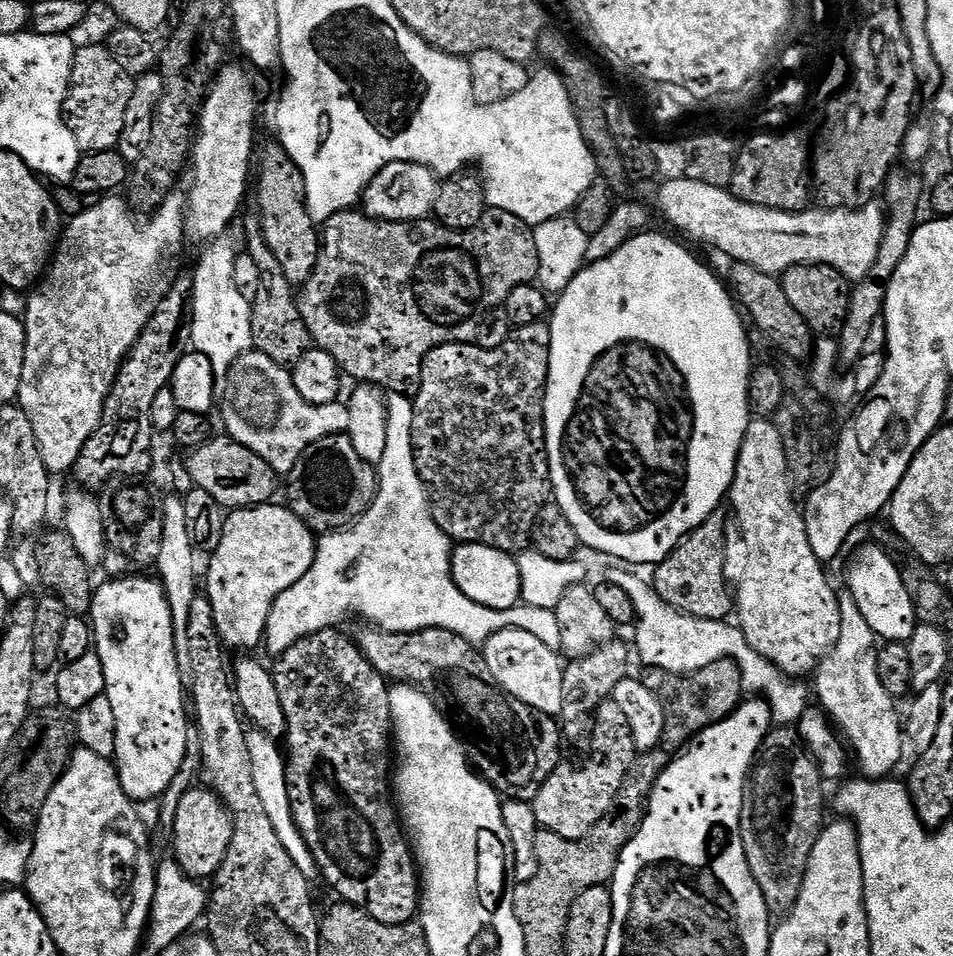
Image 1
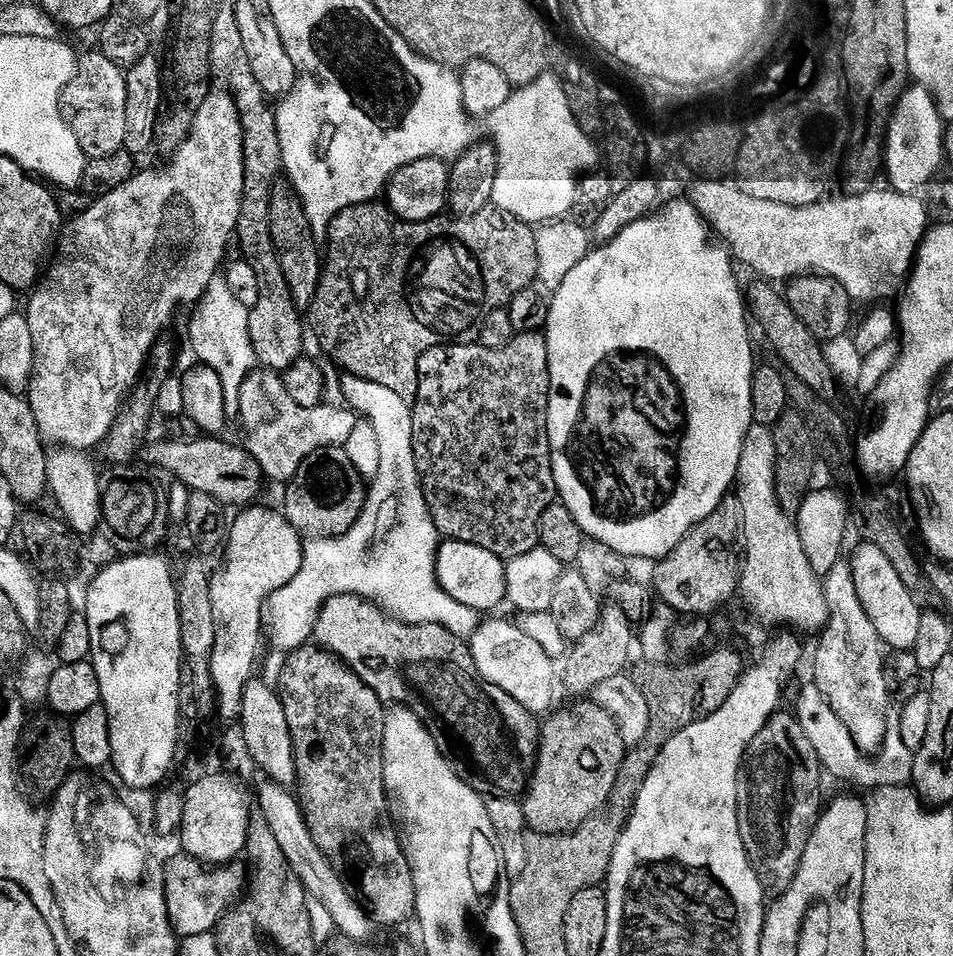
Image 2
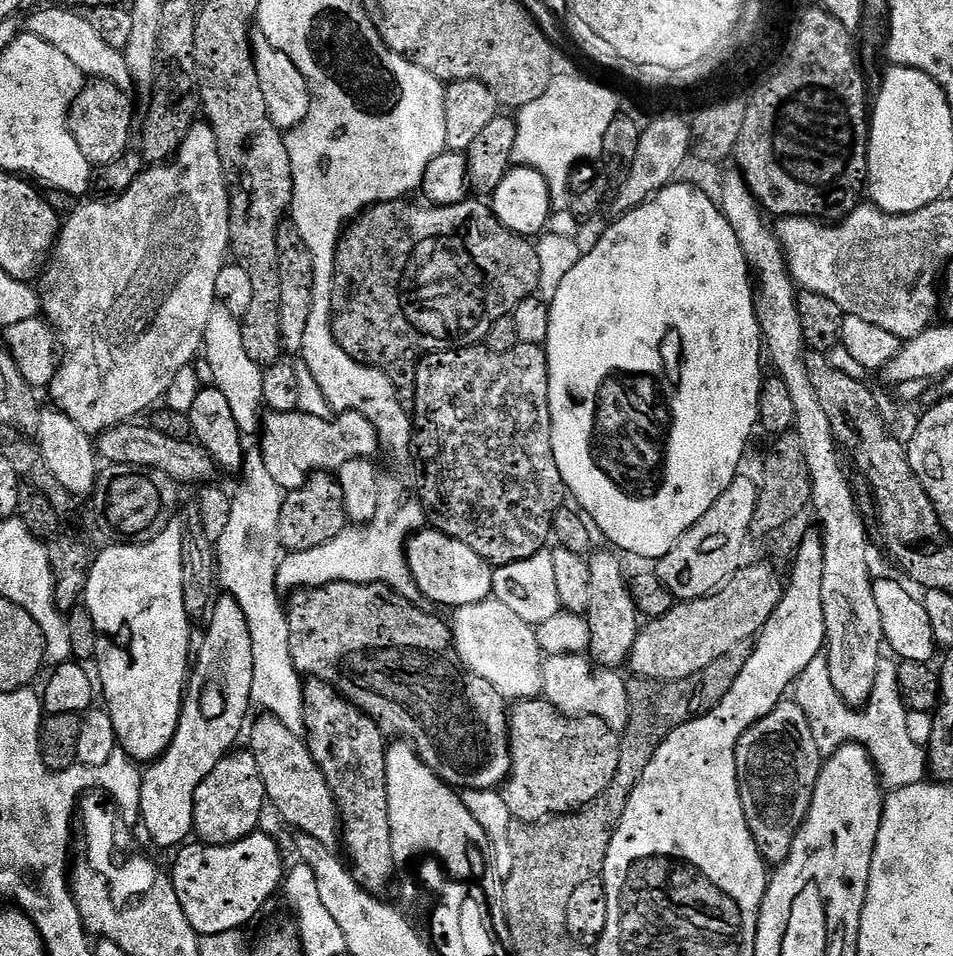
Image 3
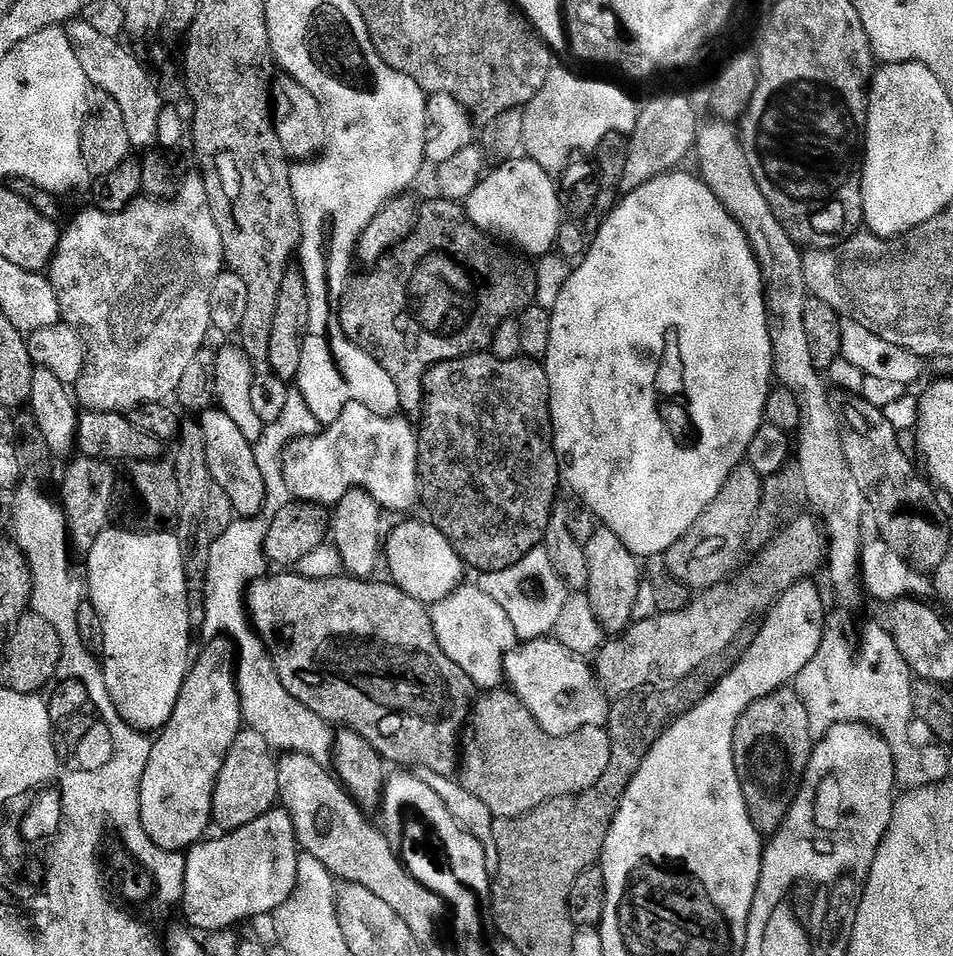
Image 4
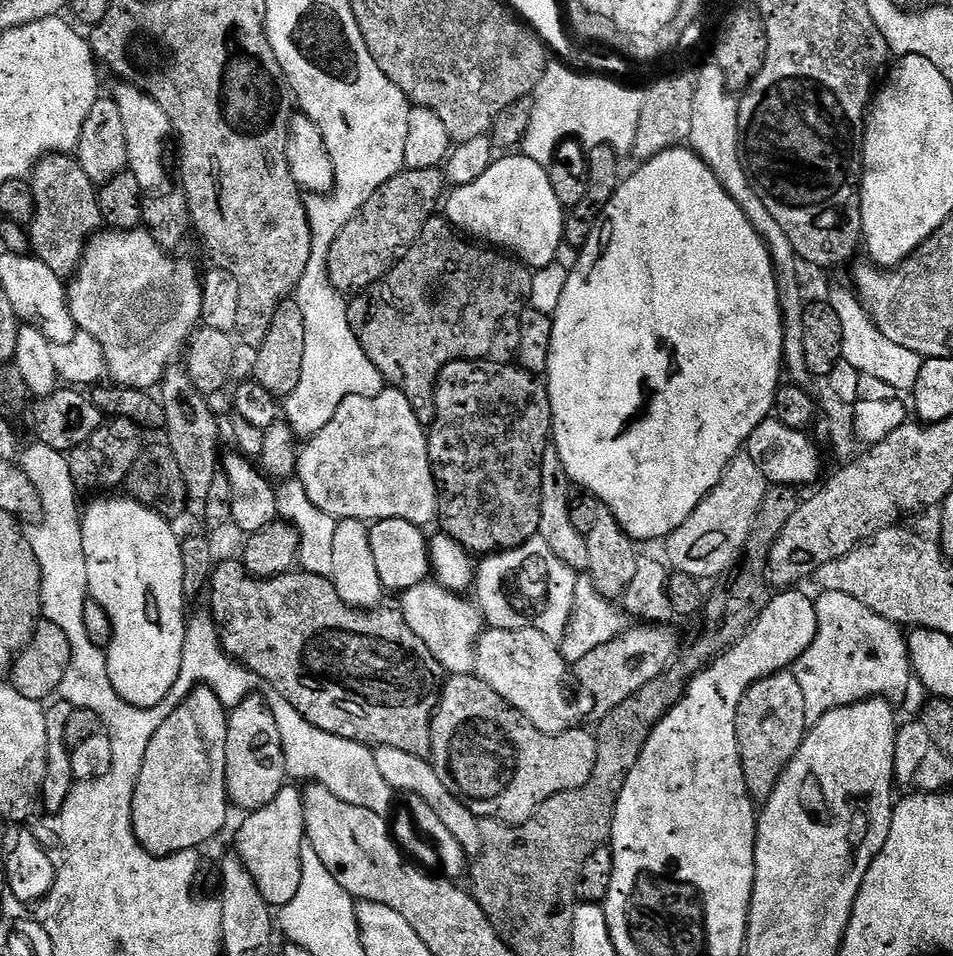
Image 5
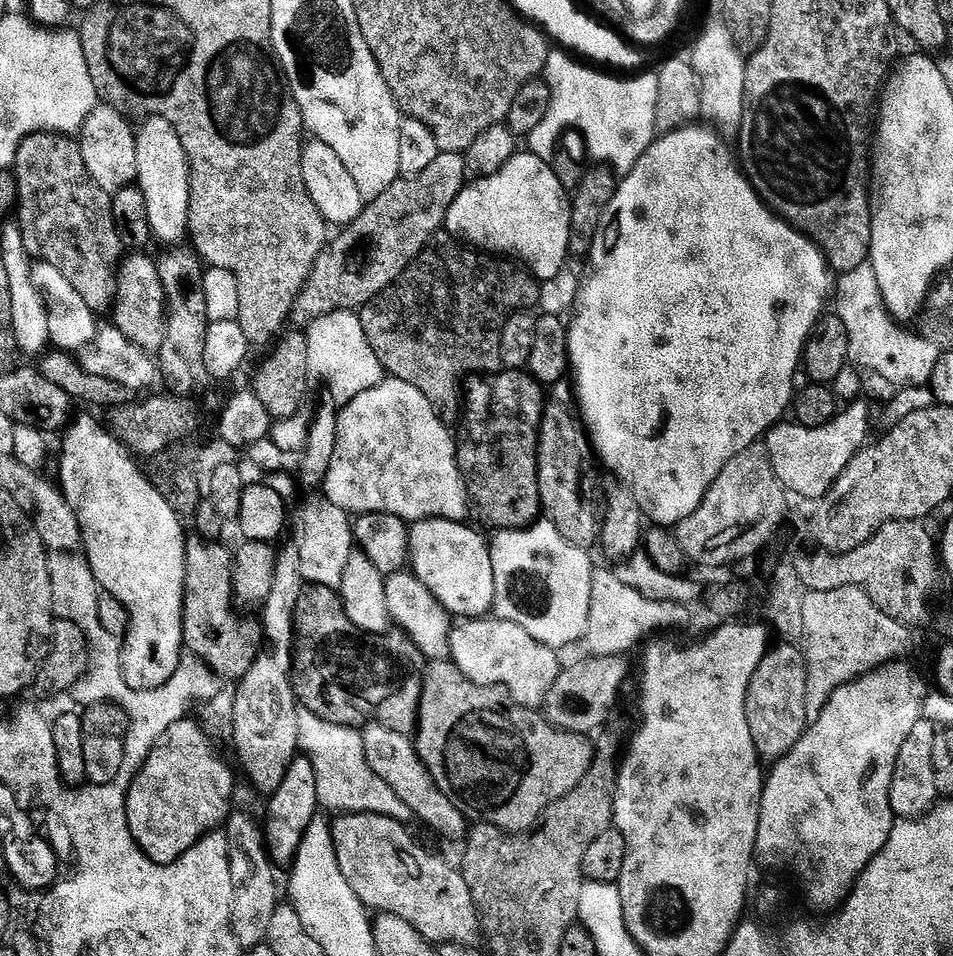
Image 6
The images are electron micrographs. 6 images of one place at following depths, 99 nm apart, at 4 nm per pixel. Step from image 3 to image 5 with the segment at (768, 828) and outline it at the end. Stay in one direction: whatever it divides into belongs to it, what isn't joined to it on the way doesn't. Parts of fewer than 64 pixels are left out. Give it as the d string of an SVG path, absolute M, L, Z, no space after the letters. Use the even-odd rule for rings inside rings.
M795 671L775 672L773 676L759 680L757 684L750 686L750 690L746 690L736 715L736 737L742 758L742 774L746 778L748 793L752 795L753 801L763 802L774 794L778 778L782 778L782 774L788 769L788 763L798 754L809 727L806 718L806 701L802 698L802 686L798 686Z

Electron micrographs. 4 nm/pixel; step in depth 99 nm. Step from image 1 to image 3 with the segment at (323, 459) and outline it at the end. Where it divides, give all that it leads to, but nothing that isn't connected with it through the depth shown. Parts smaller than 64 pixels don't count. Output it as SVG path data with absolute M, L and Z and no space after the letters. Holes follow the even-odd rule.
M325 470L313 472L306 483L285 495L276 535L288 552L301 552L330 542L330 538L343 532L348 523L340 481L331 471Z

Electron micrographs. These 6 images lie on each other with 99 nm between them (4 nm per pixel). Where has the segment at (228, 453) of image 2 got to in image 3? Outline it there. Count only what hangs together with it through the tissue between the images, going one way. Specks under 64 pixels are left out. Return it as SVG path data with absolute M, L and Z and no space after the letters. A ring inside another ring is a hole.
M140 422L119 424L106 429L95 437L94 447L101 461L109 460L112 466L156 468L181 485L196 484L195 486L200 486L211 481L212 475L217 475L218 469L212 463L211 454L199 444L191 439L166 438L166 434L158 434L158 430L154 430L147 423L136 423Z

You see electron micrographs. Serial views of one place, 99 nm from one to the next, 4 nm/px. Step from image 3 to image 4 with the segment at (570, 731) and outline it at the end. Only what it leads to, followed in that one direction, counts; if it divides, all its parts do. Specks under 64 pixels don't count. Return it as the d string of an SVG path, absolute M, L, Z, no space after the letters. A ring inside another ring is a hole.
M488 690L475 701L470 709L472 741L468 753L463 753L458 764L458 779L462 787L468 788L474 798L480 798L492 811L493 817L511 818L525 816L530 810L542 806L546 801L563 796L577 796L590 790L606 766L610 766L610 738L604 728L583 728L569 736L551 736L538 726L534 714L526 710L515 692L511 690Z

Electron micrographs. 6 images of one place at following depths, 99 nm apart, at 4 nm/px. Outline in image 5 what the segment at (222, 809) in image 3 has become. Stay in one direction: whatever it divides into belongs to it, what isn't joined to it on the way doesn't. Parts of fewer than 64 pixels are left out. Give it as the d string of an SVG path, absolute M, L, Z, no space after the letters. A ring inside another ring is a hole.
M253 694L228 712L226 786L231 807L241 808L244 814L262 810L270 806L274 798L278 798L288 779L278 722L274 722L274 714L267 699L263 695Z

